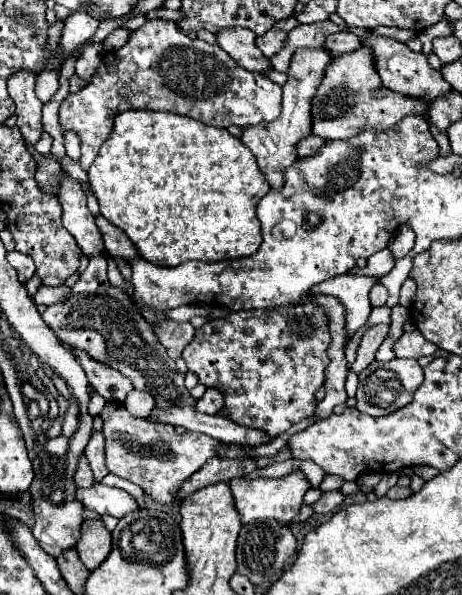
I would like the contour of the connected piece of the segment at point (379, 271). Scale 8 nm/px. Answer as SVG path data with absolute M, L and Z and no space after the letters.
M384 248L384 250L380 250L380 252L376 252L376 254L370 256L368 266L364 270L354 268L348 274L362 274L362 276L378 276L378 278L382 278L382 276L386 276L394 268L394 264L396 264L394 256L390 254L388 248Z

